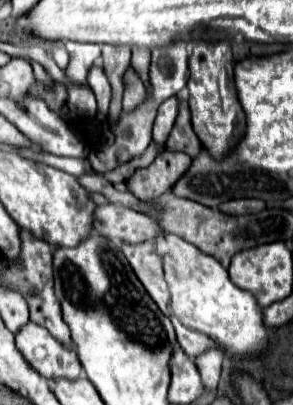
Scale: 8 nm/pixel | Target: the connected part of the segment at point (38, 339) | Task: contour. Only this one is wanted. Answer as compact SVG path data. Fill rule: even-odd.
M28 322L16 334L16 346L28 360L28 364L38 370L44 378L78 378L82 366L76 350L66 348L62 342L56 342L44 326Z

